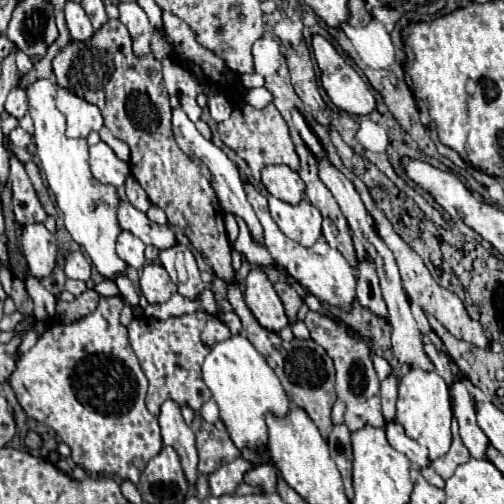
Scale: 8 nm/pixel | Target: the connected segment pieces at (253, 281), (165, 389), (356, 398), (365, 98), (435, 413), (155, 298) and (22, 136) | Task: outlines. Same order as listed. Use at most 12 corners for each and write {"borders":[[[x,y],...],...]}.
{"borders":[[[261,269],[245,281],[245,303],[261,327],[289,325],[283,303]],[[217,315],[135,317],[147,409],[211,399],[201,365],[231,337]],[[309,311],[311,339],[333,359],[345,425],[385,427],[365,337]],[[321,35],[311,47],[329,99],[369,115],[375,97]],[[437,373],[399,381],[397,421],[435,461],[451,447],[451,401]],[[145,265],[139,277],[149,303],[169,301],[177,291],[161,265]],[[15,127],[9,133],[11,143],[27,147],[31,135],[21,127]]]}

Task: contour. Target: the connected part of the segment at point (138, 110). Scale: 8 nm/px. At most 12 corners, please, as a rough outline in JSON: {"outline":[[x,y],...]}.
{"outline":[[119,19],[55,55],[101,109],[131,175],[217,277],[231,243],[209,179],[175,143],[161,61]]}

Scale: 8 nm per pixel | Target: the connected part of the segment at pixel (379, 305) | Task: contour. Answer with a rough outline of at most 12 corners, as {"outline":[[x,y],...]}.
{"outline":[[369,261],[357,265],[357,301],[387,317],[379,277]]}

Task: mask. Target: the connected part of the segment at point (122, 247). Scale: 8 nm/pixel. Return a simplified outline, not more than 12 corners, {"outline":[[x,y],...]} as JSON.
{"outline":[[129,231],[117,237],[117,255],[135,269],[145,265],[145,245]]}

